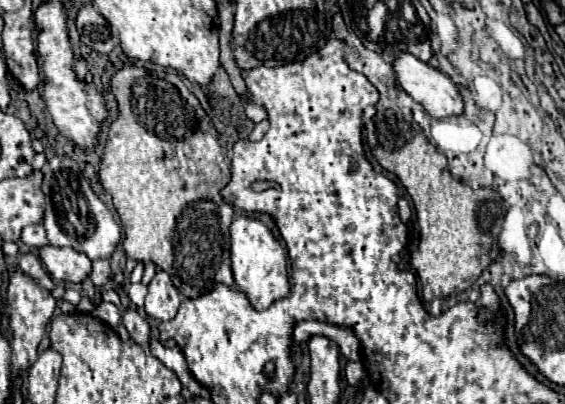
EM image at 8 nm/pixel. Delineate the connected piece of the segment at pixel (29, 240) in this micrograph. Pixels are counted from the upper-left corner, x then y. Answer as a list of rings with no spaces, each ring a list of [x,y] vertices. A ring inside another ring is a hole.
[[[30,224],[22,230],[22,242],[26,246],[32,246],[32,248],[42,248],[48,244],[48,238],[46,238],[46,230],[42,224]]]

